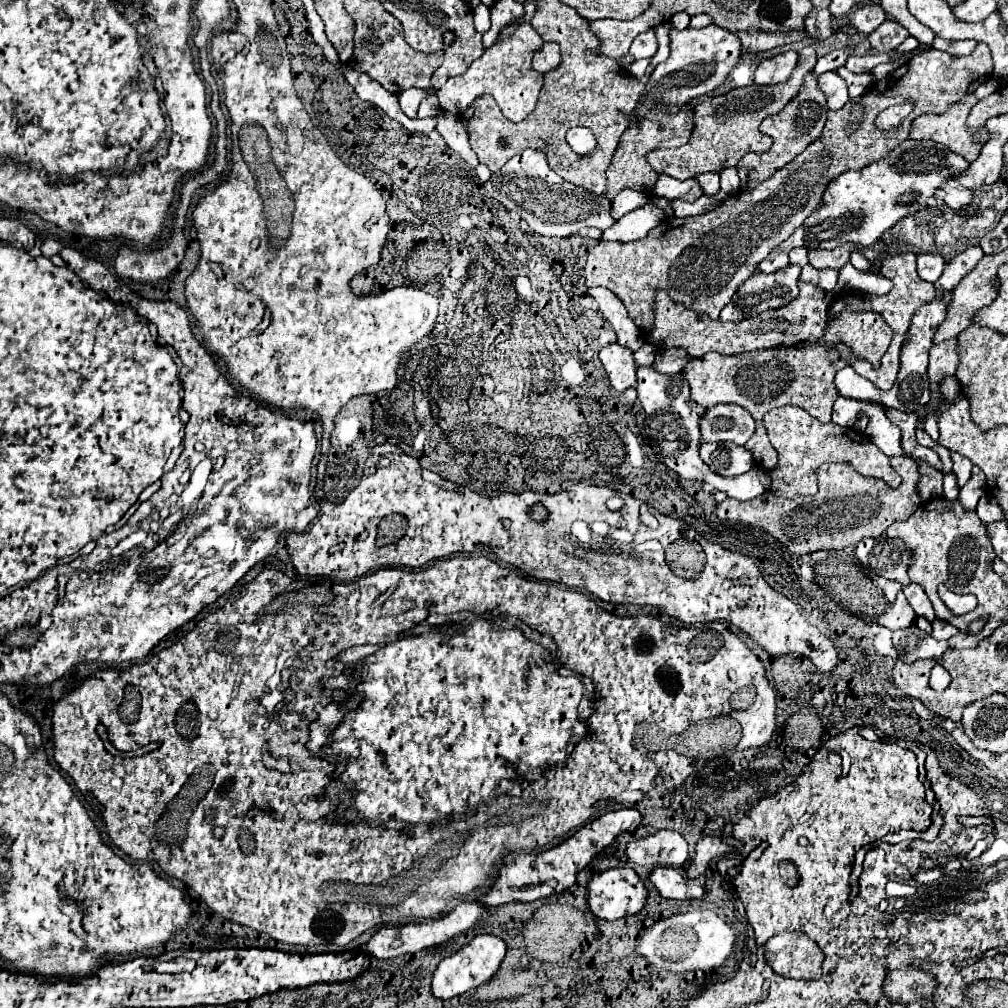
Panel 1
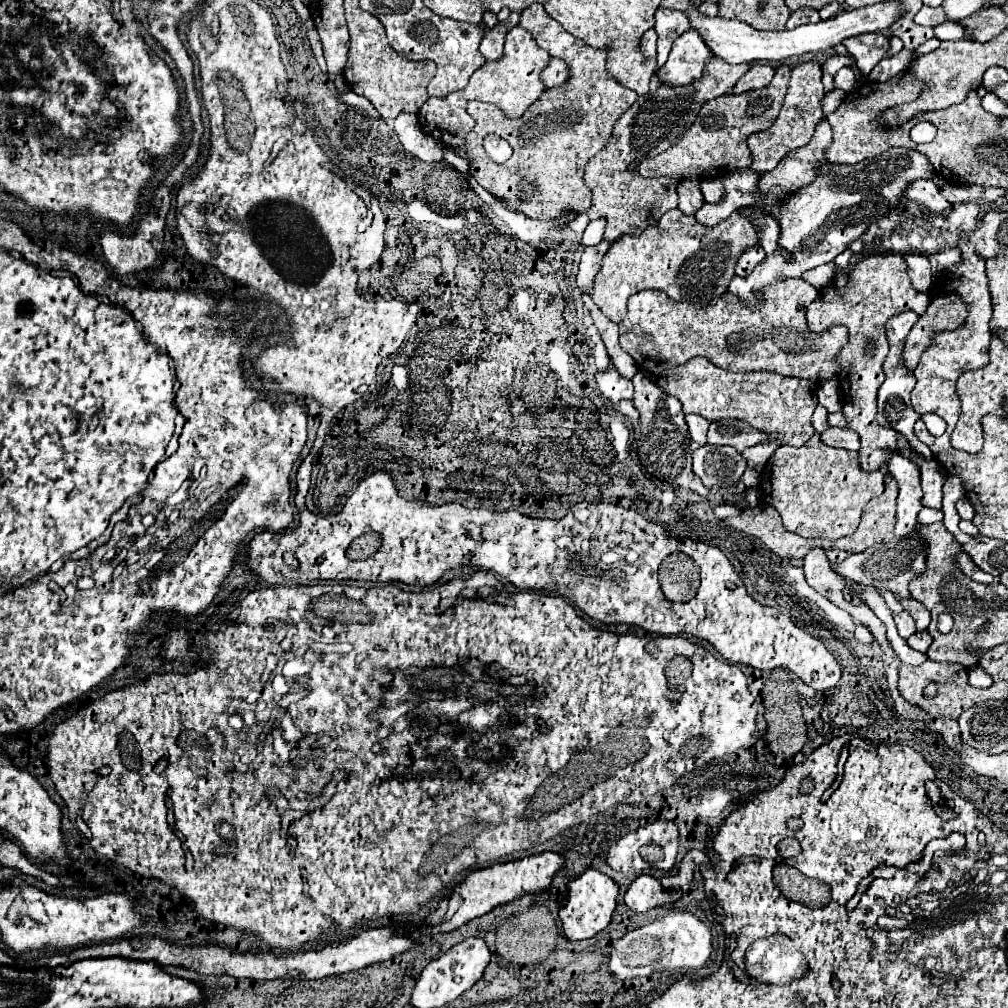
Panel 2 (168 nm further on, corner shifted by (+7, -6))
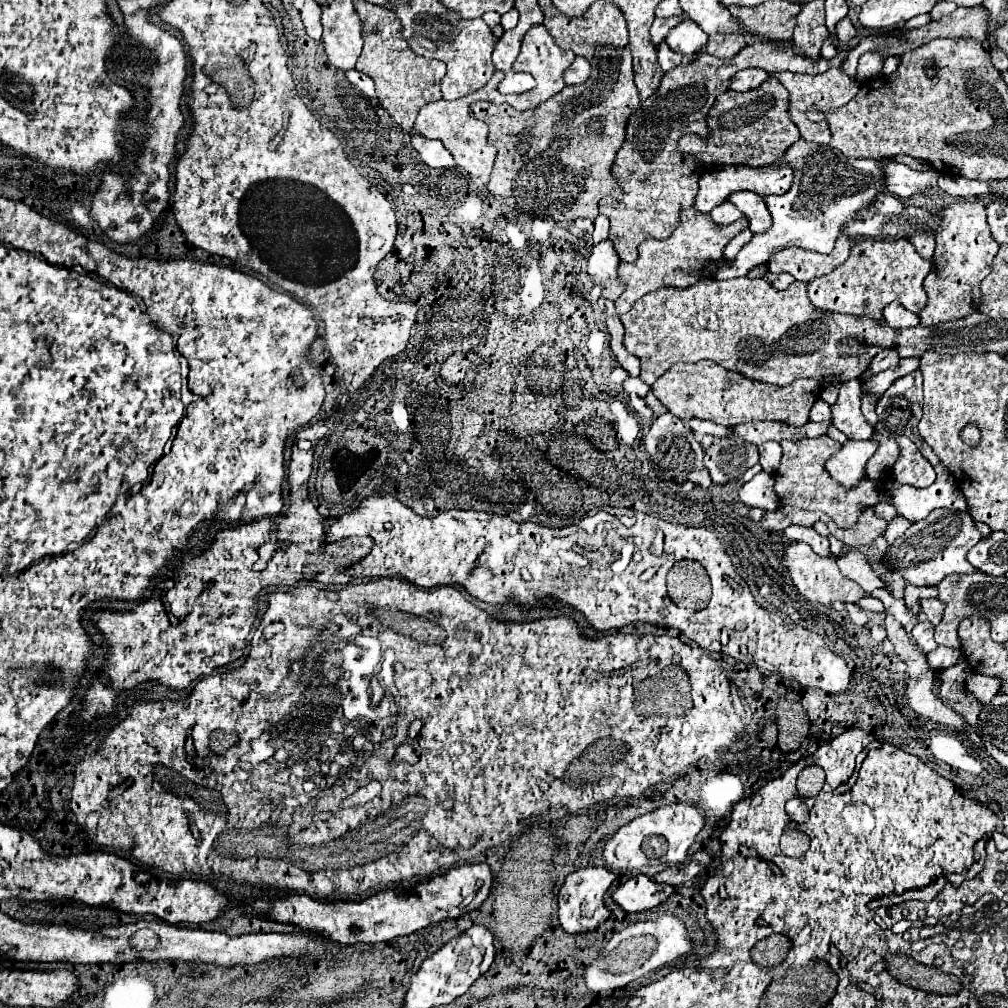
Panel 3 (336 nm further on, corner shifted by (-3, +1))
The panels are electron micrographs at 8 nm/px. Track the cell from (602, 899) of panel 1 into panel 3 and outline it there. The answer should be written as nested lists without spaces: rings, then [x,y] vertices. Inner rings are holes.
[[[588,867],[588,869],[574,871],[566,877],[566,881],[560,889],[560,895],[558,895],[558,917],[560,917],[560,925],[566,933],[578,935],[578,933],[594,931],[604,921],[610,919],[612,911],[606,907],[604,895],[610,889],[614,879],[616,879],[616,875],[606,867]]]

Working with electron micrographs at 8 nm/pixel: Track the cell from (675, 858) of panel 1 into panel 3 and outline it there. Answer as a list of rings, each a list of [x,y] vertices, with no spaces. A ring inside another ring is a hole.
[[[674,803],[640,815],[618,833],[604,847],[604,861],[610,869],[640,869],[648,865],[680,865],[686,861],[688,847],[704,827],[704,811],[692,803]]]

